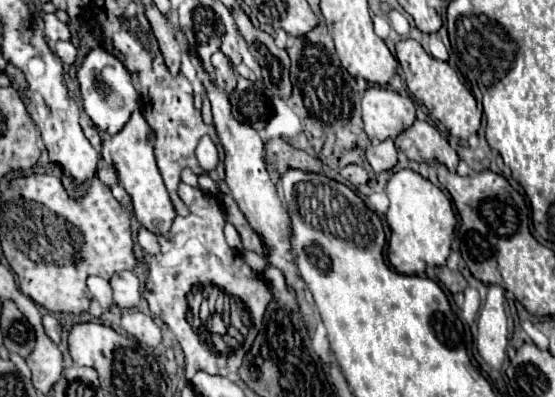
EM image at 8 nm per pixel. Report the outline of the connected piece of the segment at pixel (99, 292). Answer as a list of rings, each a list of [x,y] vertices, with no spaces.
[[[89,276],[86,284],[93,298],[102,306],[102,310],[108,312],[113,304],[113,293],[109,282],[106,282],[106,280],[99,276]]]

